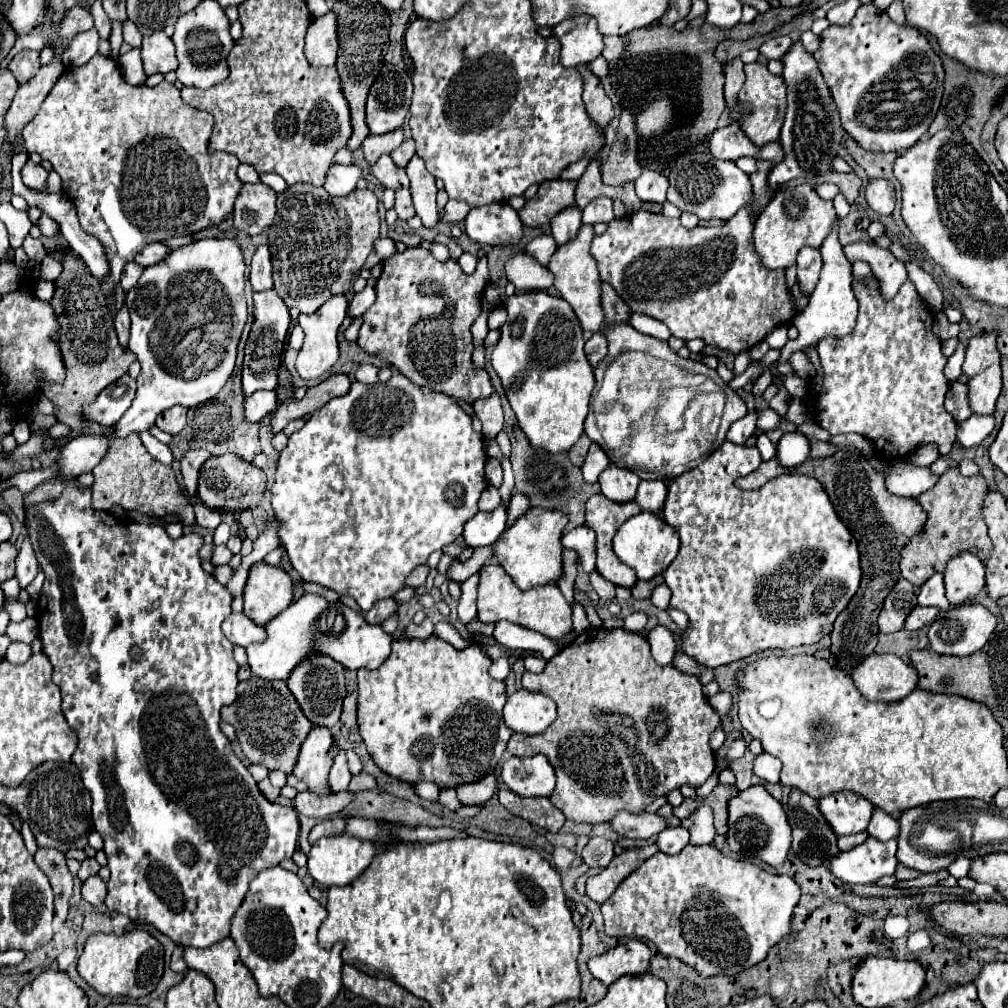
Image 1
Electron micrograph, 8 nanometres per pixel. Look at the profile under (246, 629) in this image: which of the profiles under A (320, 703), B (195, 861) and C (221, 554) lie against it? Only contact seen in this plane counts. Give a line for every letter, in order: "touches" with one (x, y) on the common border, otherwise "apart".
A: apart
B: touches (223, 631)
C: apart

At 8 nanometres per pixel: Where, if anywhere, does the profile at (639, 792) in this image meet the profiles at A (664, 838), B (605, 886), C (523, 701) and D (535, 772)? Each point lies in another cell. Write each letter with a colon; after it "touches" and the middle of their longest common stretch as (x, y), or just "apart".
A: apart
B: apart
C: touches (545, 696)
D: touches (547, 760)

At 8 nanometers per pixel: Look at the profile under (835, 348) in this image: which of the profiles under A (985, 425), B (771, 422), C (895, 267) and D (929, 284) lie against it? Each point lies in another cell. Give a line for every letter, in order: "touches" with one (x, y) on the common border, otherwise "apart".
A: touches (956, 433)
B: apart
C: touches (882, 295)
D: touches (914, 287)

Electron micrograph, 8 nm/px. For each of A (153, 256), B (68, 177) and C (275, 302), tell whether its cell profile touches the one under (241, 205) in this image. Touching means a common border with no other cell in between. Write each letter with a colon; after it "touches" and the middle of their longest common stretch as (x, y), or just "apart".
A: apart
B: touches (236, 198)
C: apart

